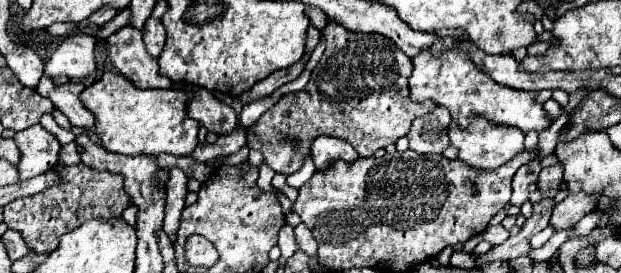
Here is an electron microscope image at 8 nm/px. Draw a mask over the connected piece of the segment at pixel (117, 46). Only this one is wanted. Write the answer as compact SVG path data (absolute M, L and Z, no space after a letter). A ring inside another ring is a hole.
M124 26L108 36L108 54L114 68L138 88L172 88L172 82L158 72L158 62L146 52L142 32Z

